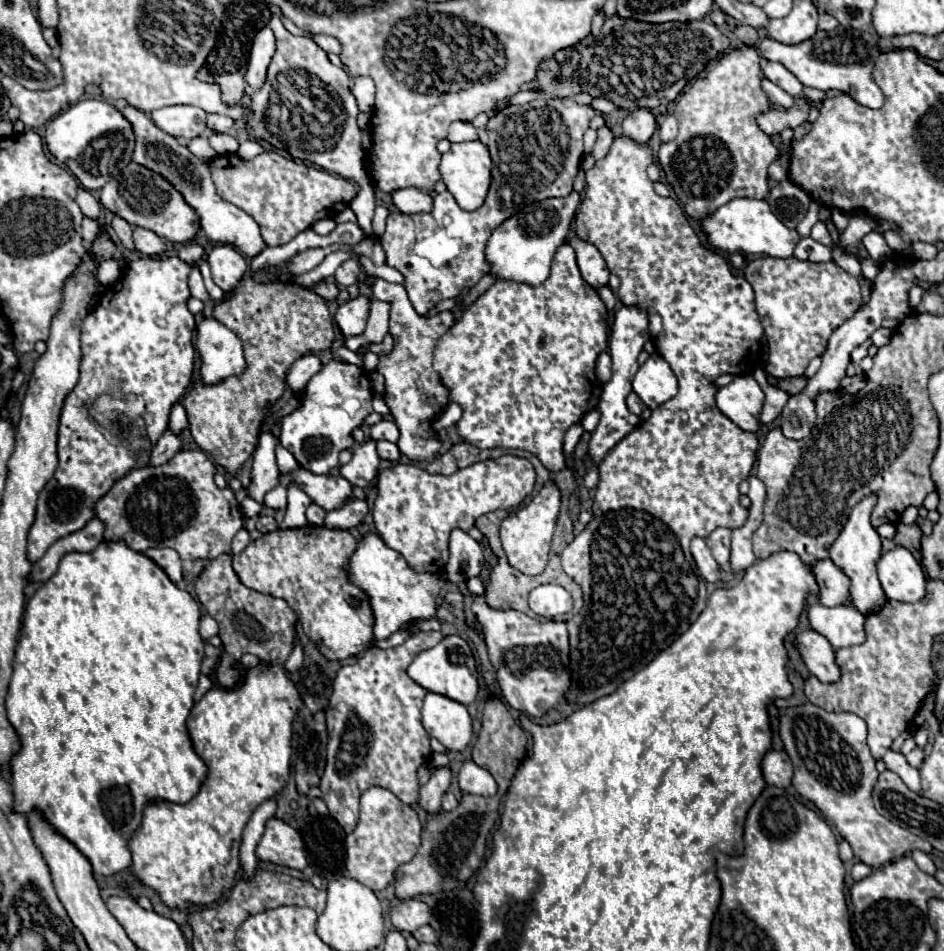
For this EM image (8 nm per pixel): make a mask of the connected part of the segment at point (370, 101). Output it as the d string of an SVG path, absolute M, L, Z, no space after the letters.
M355 78L353 90L351 90L357 98L357 105L360 112L371 113L375 103L375 86L371 78Z

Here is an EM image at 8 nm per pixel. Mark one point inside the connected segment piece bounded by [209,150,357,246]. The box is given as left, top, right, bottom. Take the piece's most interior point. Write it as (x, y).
(285, 198)

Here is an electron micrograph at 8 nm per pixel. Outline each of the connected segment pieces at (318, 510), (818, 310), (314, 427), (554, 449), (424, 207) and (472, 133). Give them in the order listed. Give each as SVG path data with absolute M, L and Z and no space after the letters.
M311 504L311 506L307 508L307 520L309 520L309 524L321 526L321 524L323 524L323 518L325 518L325 510L323 510L321 506Z
M797 258L751 260L743 276L755 290L755 306L769 342L767 372L775 378L803 376L811 358L821 356L831 332L861 306L859 282L835 262L803 262Z
M331 360L319 374L309 380L305 388L303 406L283 418L281 446L287 448L301 466L309 466L315 474L327 474L339 466L339 452L351 450L355 440L351 430L361 426L365 416L373 412L373 392L369 374L355 364Z
M563 244L553 258L551 264L551 276L541 284L541 286L529 286L529 284L521 284L521 282L513 282L513 280L497 280L481 298L477 298L465 312L463 316L441 336L441 340L435 346L435 354L433 354L433 366L439 372L441 384L449 390L449 398L451 402L459 404L463 410L461 420L455 424L457 426L457 434L469 442L471 446L479 446L479 448L517 448L517 450L529 450L531 454L535 454L541 464L551 470L563 470L565 468L565 458L563 458L563 438L565 432L569 430L569 426L579 424L581 418L597 408L599 396L601 396L601 382L595 376L595 360L601 352L607 350L607 308L603 304L603 300L599 298L597 290L593 286L589 286L577 266L577 258L575 258L575 250L569 244Z
M405 188L405 190L393 192L391 196L393 196L395 206L403 214L419 214L419 212L431 212L433 210L433 196L429 196L421 190Z
M453 122L449 128L449 142L471 142L477 140L477 130L471 122Z

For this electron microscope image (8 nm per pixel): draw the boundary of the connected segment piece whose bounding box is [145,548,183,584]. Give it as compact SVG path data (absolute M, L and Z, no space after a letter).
M151 548L145 552L149 558L153 558L165 572L167 576L175 582L181 584L183 582L183 566L181 566L181 558L173 548Z

